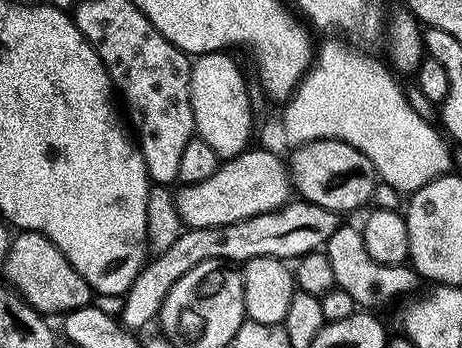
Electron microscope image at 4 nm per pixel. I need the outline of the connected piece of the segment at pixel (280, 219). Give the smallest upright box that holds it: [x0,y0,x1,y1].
[121,199,340,331]

